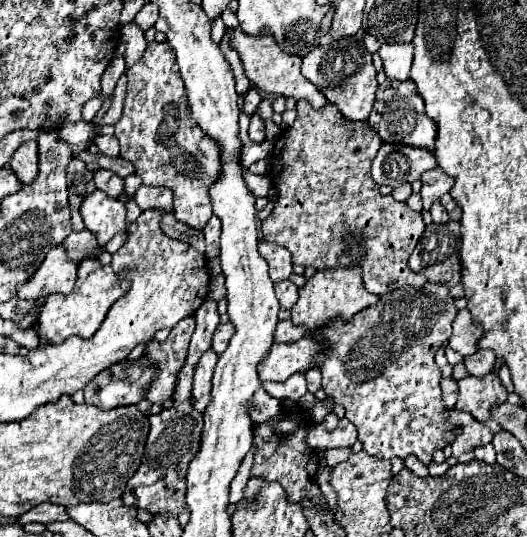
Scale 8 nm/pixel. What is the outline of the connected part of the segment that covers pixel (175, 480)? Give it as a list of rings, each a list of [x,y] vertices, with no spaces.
[[[206,300],[196,310],[196,332],[190,340],[188,356],[186,356],[186,362],[182,366],[182,372],[178,376],[176,390],[172,394],[174,406],[148,418],[150,420],[150,434],[148,434],[146,450],[142,456],[142,464],[136,470],[136,474],[128,480],[126,490],[122,494],[122,500],[126,506],[144,508],[144,510],[148,510],[152,514],[160,514],[160,516],[164,516],[164,514],[176,516],[186,506],[186,502],[184,502],[184,496],[186,496],[184,474],[188,470],[188,462],[194,458],[196,450],[200,448],[200,434],[202,434],[202,414],[196,412],[190,404],[192,374],[196,370],[196,362],[200,362],[200,354],[210,350],[212,334],[214,334],[218,324],[220,324],[220,314],[216,310],[216,302]]]

